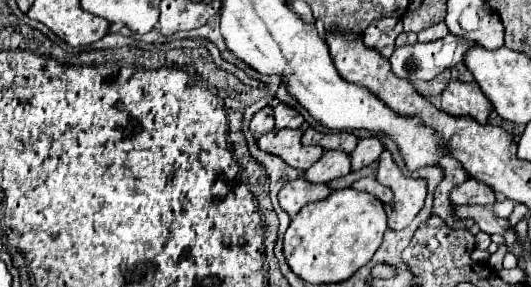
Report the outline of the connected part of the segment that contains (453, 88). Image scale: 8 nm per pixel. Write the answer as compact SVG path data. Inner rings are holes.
M452 80L452 82L446 86L446 90L442 92L442 110L444 110L446 114L450 114L450 116L470 116L470 118L474 118L476 122L486 124L488 114L490 114L490 108L492 108L490 102L484 98L482 90L478 90L478 84L476 84L476 82L464 84L464 82Z

